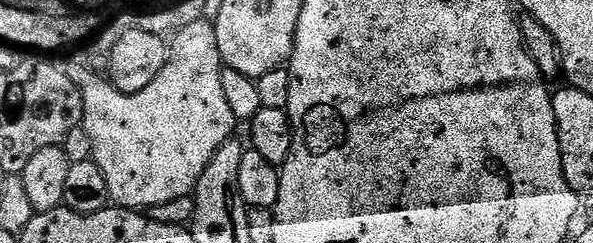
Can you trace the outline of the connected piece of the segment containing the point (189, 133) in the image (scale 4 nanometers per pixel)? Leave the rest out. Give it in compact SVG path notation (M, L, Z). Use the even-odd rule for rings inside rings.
M201 18L190 22L190 26L181 28L175 33L170 40L170 51L168 60L162 66L162 70L158 74L158 78L154 78L154 82L150 82L150 86L146 86L146 90L138 90L138 94L122 94L112 87L107 79L92 80L88 85L82 88L82 103L84 106L84 118L82 127L84 133L90 138L90 146L92 147L91 159L96 161L102 172L102 178L105 179L108 187L108 195L113 205L130 208L133 210L147 210L154 206L162 206L166 202L174 202L183 196L192 196L198 178L203 174L206 166L210 162L210 158L224 145L228 140L233 139L232 132L238 127L238 121L235 114L230 110L230 106L226 103L226 94L222 94L222 74L220 69L222 61L218 54L218 44L216 42L216 29L211 23L207 24L207 19Z

